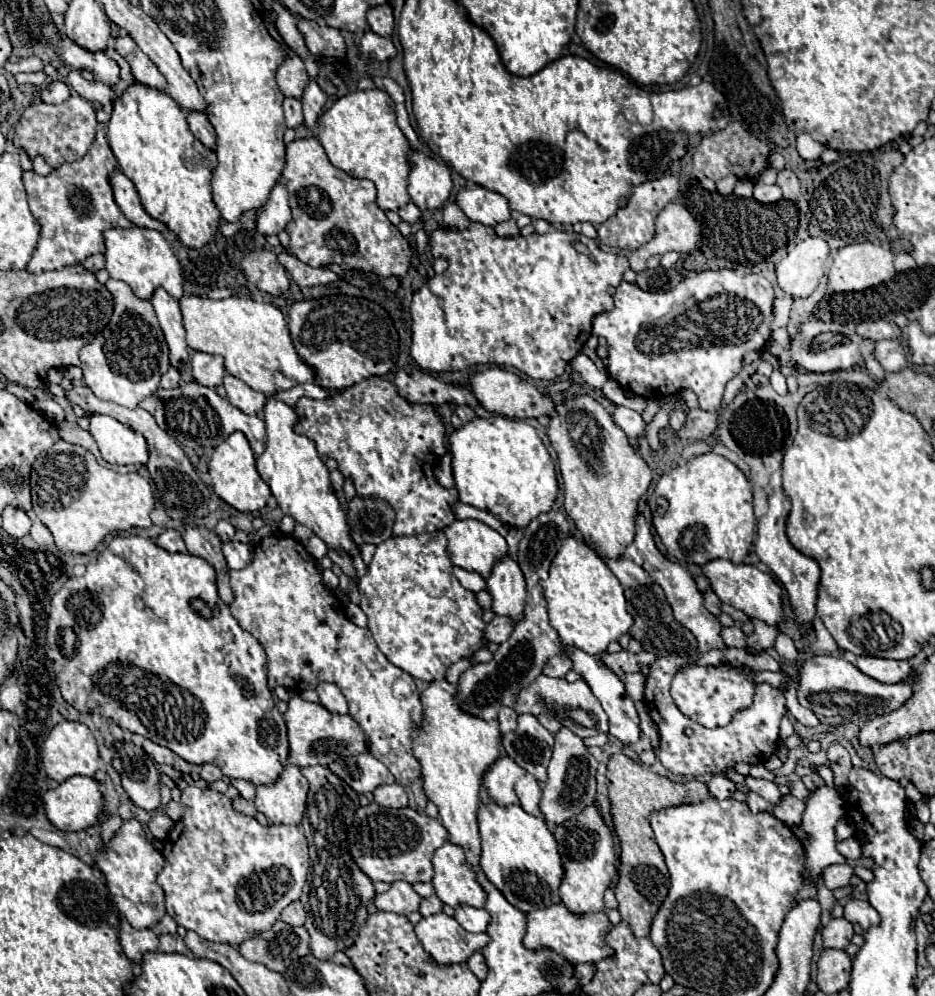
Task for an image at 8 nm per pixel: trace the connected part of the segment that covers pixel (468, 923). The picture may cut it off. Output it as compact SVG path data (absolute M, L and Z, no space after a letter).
M461 904L455 908L455 920L467 930L467 932L485 932L489 924L489 912L485 908L473 908L467 904Z

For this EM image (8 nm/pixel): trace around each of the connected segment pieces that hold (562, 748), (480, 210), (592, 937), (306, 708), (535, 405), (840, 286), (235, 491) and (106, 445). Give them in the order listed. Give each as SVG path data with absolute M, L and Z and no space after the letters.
M561 728L555 734L553 758L551 758L549 768L547 768L549 778L545 782L543 796L541 796L541 802L539 802L539 810L541 810L543 818L545 818L545 822L549 824L549 828L561 826L563 822L567 822L573 816L577 816L579 812L583 812L587 806L595 804L597 766L599 766L597 758L589 754L583 740L579 736L575 736L569 728Z
M467 184L459 190L457 206L469 220L487 226L495 226L497 222L511 218L507 198L477 184Z
M553 904L543 910L525 912L525 916L527 916L527 932L523 936L523 944L529 950L543 950L543 948L555 950L561 958L565 958L571 964L597 962L611 954L611 948L603 940L603 936L611 928L611 922L607 920L605 912L575 916L575 914L569 914L569 910L565 910L565 906Z
M295 694L289 700L289 708L285 712L287 722L287 738L289 738L289 762L295 766L327 766L337 758L349 754L361 754L367 750L367 740L361 726L351 716L341 716L325 710L321 704L313 704Z
M493 366L493 368L481 370L481 372L473 372L467 382L469 382L475 398L487 412L495 412L495 414L501 414L507 418L521 418L521 420L553 414L551 398L545 396L543 392L539 392L535 386L531 386L527 380L523 380L519 374L515 374L511 370Z
M861 242L861 244L849 244L835 252L833 264L829 268L829 286L833 292L861 292L865 288L883 284L895 276L893 268L893 252L885 250L883 246Z
M233 432L215 448L209 462L209 476L213 480L213 492L239 512L257 512L265 506L267 498L271 496L269 486L261 480L261 476L255 470L253 450L241 432Z
M93 414L89 432L95 438L105 462L113 466L147 464L149 450L143 434L117 422L115 418Z

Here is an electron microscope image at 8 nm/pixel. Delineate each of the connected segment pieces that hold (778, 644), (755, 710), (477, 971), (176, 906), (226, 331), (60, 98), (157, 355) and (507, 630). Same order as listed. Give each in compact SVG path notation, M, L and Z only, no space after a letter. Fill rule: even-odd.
M778 632L774 648L780 656L786 660L796 660L798 652L795 648L793 640L786 634Z
M645 682L645 706L649 708L649 714L653 716L653 722L659 730L659 760L661 764L681 776L697 776L697 774L719 774L725 768L731 768L735 762L747 762L747 764L765 764L771 754L777 750L779 740L779 722L785 716L785 698L783 694L773 688L771 684L763 682L757 686L753 696L753 706L749 710L741 710L737 718L729 726L707 730L705 726L685 720L685 716L677 710L673 704L673 698L669 694L669 686L657 686L667 682ZM685 728L693 728L693 736L683 736Z
M475 952L475 954L467 960L467 966L469 966L469 970L471 970L479 980L483 980L483 978L487 976L487 964L485 964L485 958L483 958L481 952Z
M189 784L181 790L183 816L175 822L169 836L163 840L165 868L157 876L165 892L167 914L185 930L197 932L209 942L223 942L239 946L251 936L265 932L279 918L289 902L299 900L309 872L307 838L299 826L287 824L259 824L257 818L241 814L233 808L231 798L211 788Z
M185 294L181 300L181 314L187 332L187 346L197 352L217 354L225 360L225 370L243 380L257 392L281 392L315 378L311 366L305 366L297 356L289 328L279 308L251 298L213 300L207 296Z
M53 80L45 90L43 90L43 102L45 104L61 104L69 98L69 88L63 82Z
M109 278L105 286L113 294L113 316L107 328L93 342L81 348L81 370L87 386L97 398L135 408L159 388L159 378L169 368L169 348L153 314L153 306L147 300L137 298L131 286L121 280Z
M495 616L487 624L487 628L485 628L485 638L489 642L501 644L501 642L505 642L505 638L509 638L509 634L513 632L513 628L515 628L515 622L511 618L507 618L507 616Z

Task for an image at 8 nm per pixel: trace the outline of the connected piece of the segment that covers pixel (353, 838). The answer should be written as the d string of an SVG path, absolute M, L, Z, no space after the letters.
M373 802L355 812L353 824L347 830L347 850L353 862L359 866L359 870L367 874L371 880L381 880L389 884L405 880L409 884L415 884L431 882L433 878L431 856L439 846L447 842L447 838L449 832L435 818L419 814L411 808L395 810Z

